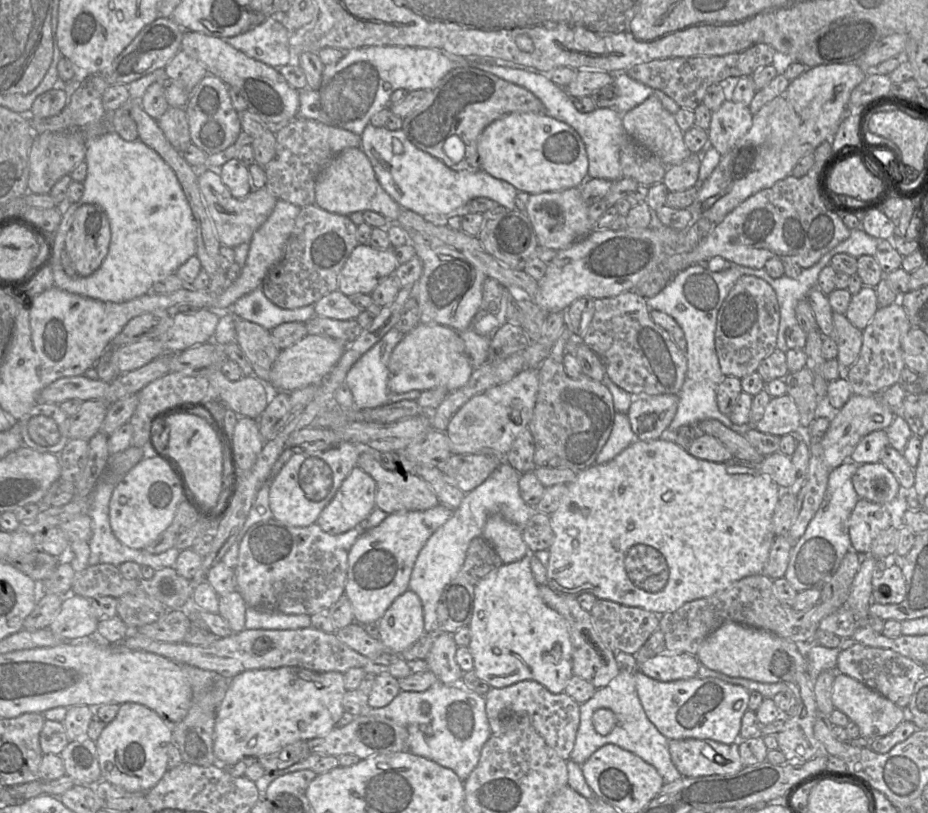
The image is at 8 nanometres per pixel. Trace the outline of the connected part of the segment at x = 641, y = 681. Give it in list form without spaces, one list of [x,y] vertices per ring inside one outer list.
[[[636,670],[635,686],[648,719],[669,740],[711,739],[732,744],[740,734],[741,721],[748,710],[750,692],[741,685],[718,678],[698,676],[662,682]]]

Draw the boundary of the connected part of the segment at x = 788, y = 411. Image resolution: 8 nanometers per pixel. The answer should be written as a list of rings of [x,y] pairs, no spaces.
[[[785,394],[771,398],[767,404],[762,419],[755,429],[764,434],[784,436],[797,434],[801,430],[800,414],[793,399]]]

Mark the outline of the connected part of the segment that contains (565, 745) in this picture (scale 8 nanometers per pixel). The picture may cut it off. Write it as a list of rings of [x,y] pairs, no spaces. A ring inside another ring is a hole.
[[[524,680],[504,688],[490,688],[485,694],[486,714],[492,735],[514,729],[522,717],[529,716],[536,732],[563,760],[570,760],[580,723],[580,704],[566,693],[554,694],[540,683]]]

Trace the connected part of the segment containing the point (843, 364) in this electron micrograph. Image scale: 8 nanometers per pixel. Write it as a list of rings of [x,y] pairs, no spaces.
[[[833,313],[833,338],[837,344],[836,360],[841,370],[847,370],[857,360],[862,346],[862,330],[856,328],[845,314]]]

